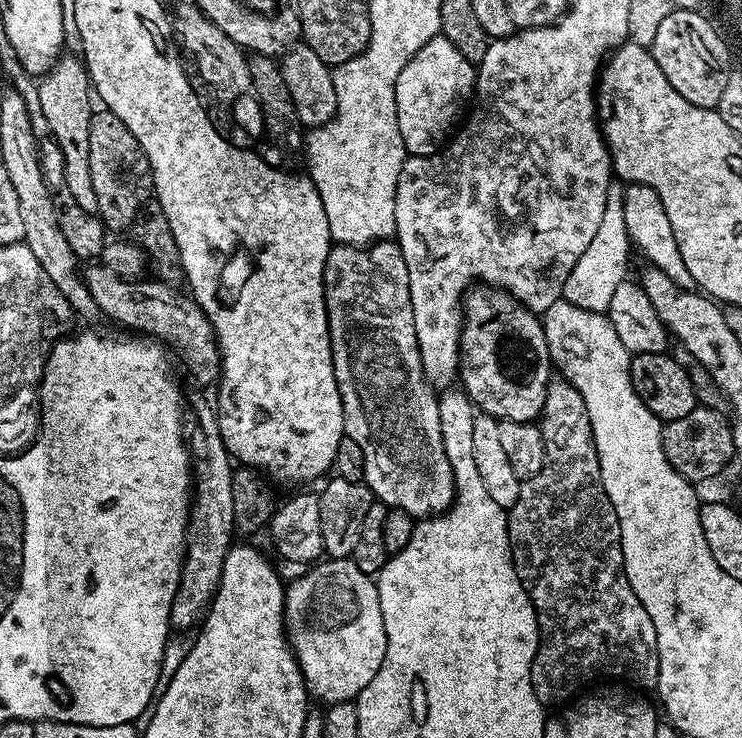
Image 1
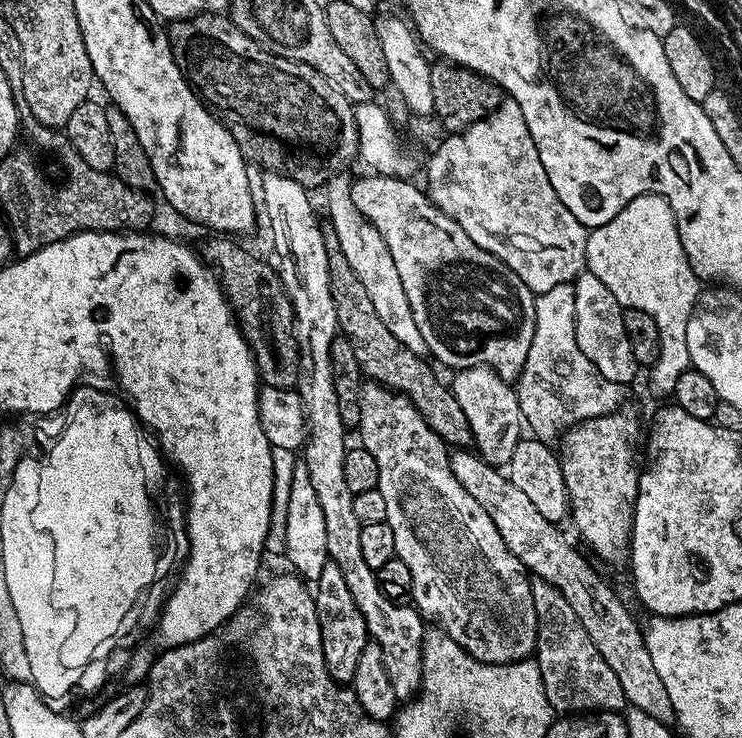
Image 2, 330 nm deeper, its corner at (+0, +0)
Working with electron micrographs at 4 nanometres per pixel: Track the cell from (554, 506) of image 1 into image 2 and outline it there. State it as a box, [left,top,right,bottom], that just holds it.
[532,580,626,714]

